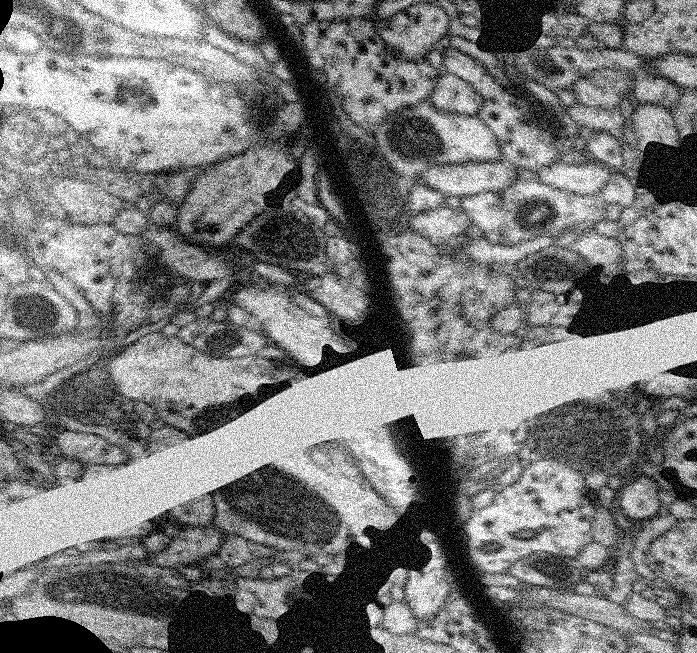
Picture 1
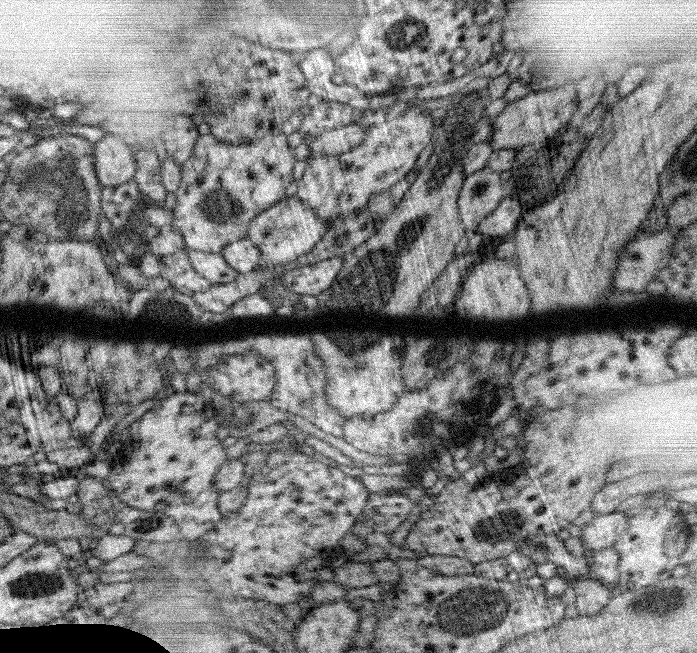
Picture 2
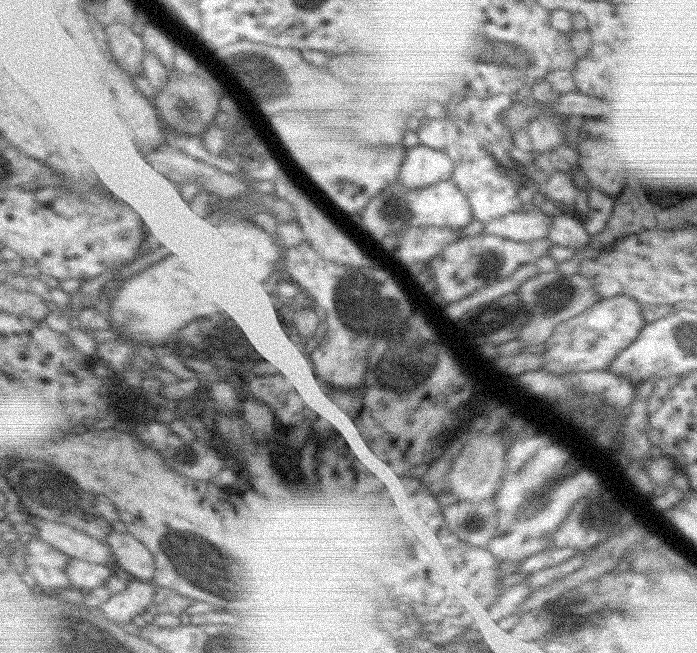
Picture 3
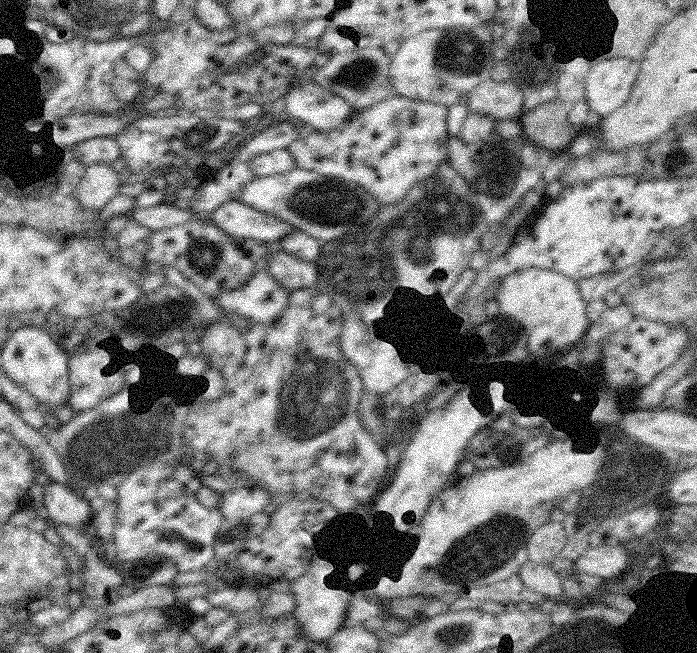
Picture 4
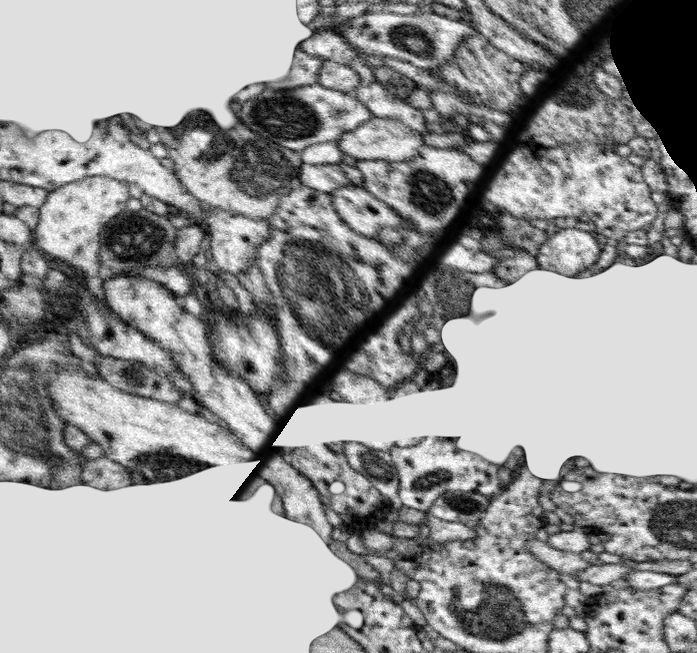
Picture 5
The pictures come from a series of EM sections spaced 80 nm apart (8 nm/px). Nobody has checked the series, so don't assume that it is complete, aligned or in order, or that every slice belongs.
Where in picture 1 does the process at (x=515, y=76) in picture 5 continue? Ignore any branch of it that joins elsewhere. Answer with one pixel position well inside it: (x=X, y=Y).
(x=604, y=90)

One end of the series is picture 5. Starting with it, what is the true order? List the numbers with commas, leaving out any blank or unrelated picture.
5, 4, 1, 3, 2

